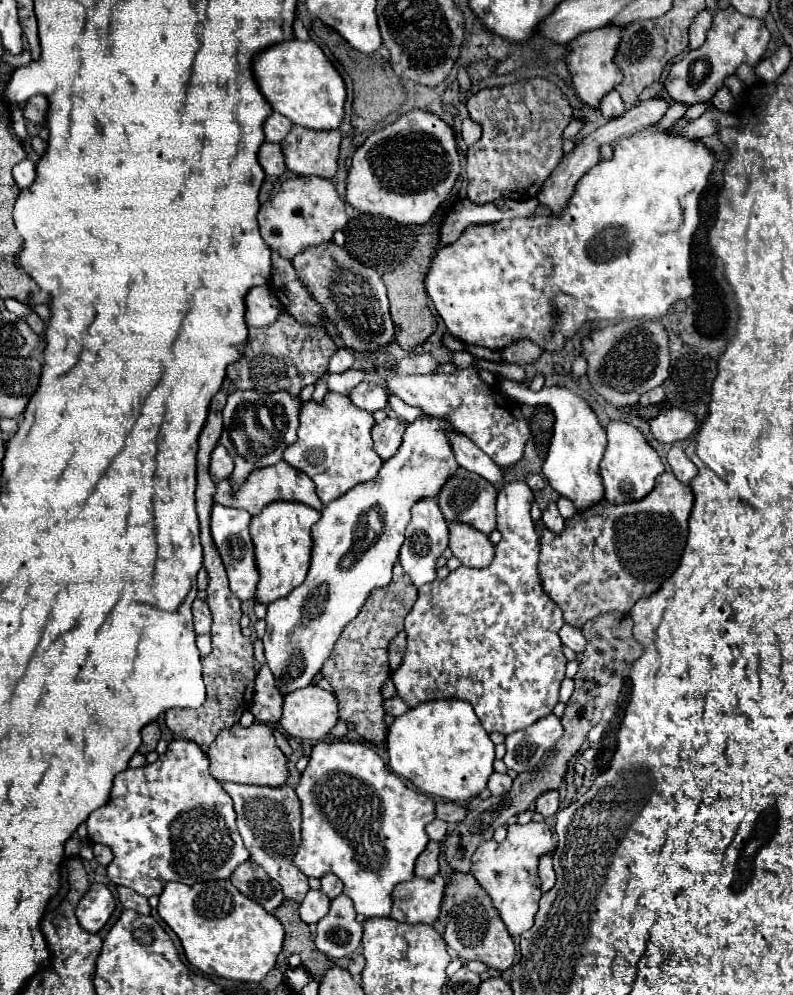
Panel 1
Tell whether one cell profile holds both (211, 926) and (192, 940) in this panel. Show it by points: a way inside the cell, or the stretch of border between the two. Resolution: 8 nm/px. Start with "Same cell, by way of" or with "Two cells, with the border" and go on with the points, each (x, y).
Same cell, by way of (205, 931), (193, 941)

